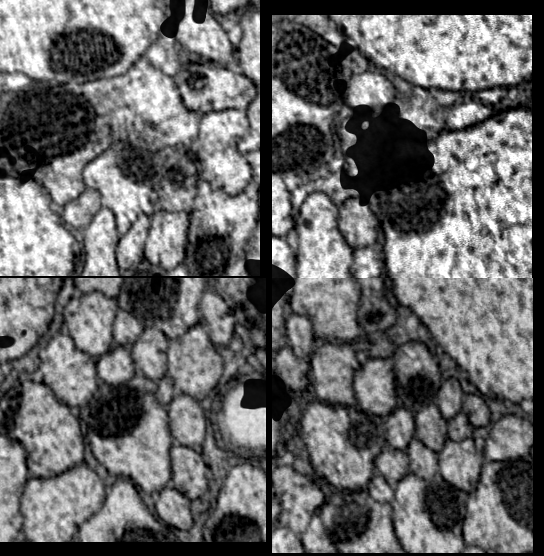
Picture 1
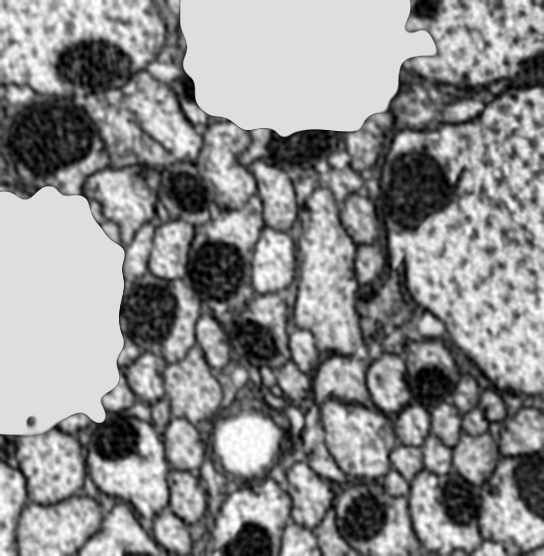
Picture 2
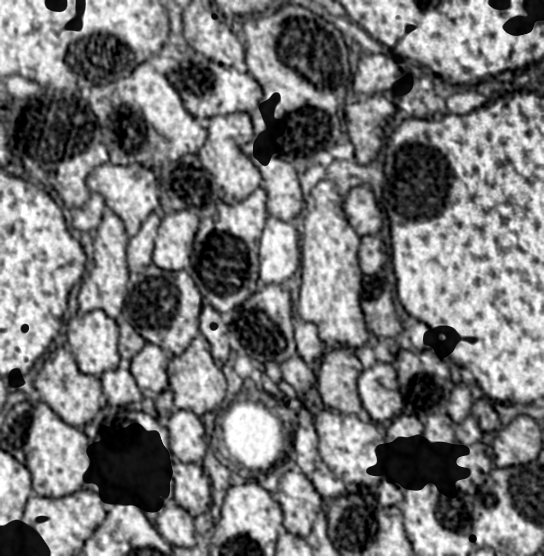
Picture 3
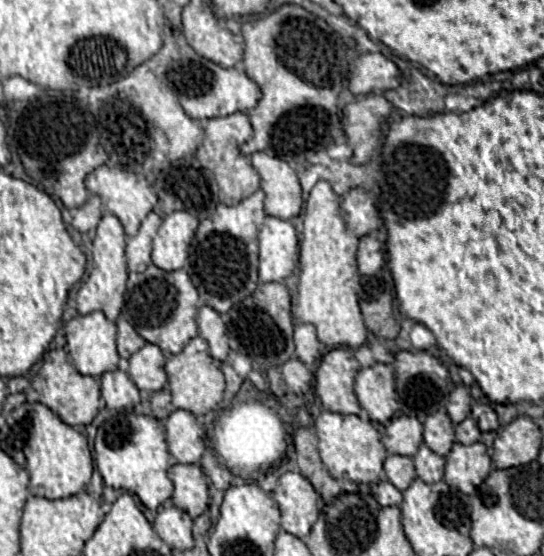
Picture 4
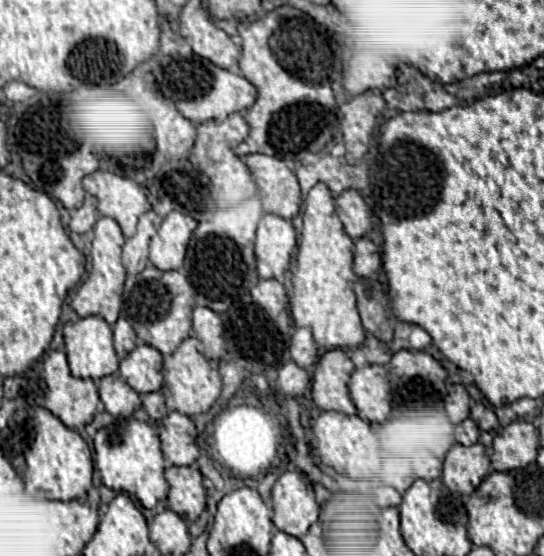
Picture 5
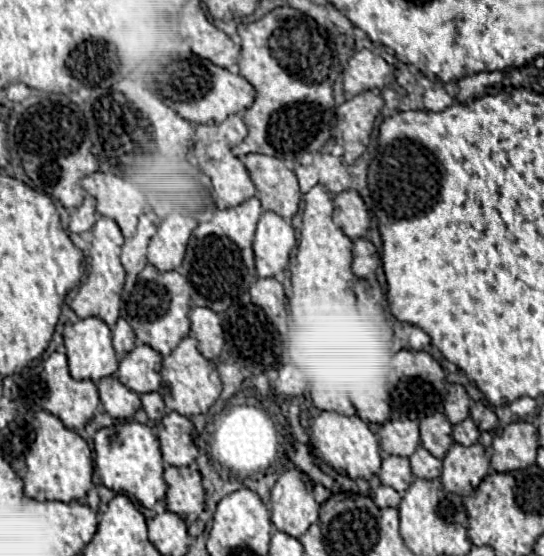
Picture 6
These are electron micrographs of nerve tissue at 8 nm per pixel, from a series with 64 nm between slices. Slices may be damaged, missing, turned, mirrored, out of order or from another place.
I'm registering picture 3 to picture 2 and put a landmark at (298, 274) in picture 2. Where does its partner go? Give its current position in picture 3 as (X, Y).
(304, 265)

